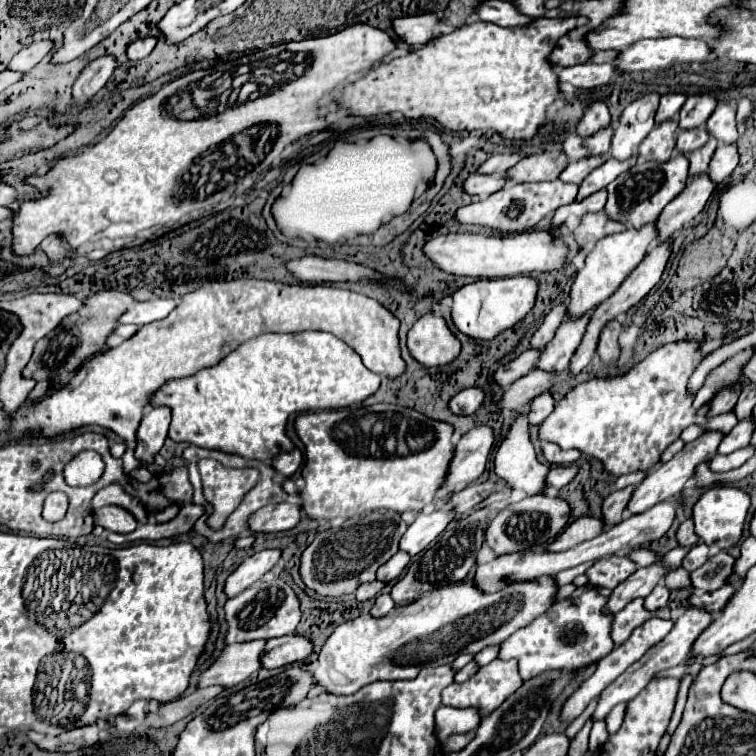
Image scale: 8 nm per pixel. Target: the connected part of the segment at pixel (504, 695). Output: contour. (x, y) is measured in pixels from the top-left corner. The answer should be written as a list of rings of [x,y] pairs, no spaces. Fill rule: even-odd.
[[[493,660],[491,664],[483,666],[477,670],[475,676],[471,676],[469,680],[461,682],[461,684],[451,684],[443,690],[441,698],[445,706],[453,706],[453,708],[477,708],[481,712],[481,718],[487,718],[489,714],[493,714],[511,694],[515,694],[521,688],[523,680],[517,672],[517,662],[515,660]]]

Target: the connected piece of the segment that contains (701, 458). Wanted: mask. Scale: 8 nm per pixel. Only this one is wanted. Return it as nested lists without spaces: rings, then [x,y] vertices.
[[[703,432],[697,440],[685,444],[685,448],[683,448],[679,454],[675,454],[675,458],[671,458],[669,462],[659,464],[657,470],[651,470],[651,472],[645,476],[645,480],[635,486],[635,490],[633,490],[633,494],[631,494],[631,500],[629,500],[629,504],[627,504],[627,512],[631,512],[631,514],[641,514],[641,512],[645,512],[647,508],[651,508],[653,504],[659,504],[659,502],[663,502],[663,500],[667,500],[667,498],[671,498],[671,496],[677,496],[677,494],[683,490],[685,482],[693,476],[695,466],[697,466],[699,462],[707,462],[707,460],[711,460],[711,458],[715,456],[717,446],[719,446],[721,440],[723,440],[723,436],[721,436],[719,432]]]

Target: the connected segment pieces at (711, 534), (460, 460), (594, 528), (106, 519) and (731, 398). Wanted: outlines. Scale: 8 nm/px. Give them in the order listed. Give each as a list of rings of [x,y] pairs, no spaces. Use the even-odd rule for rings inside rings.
[[[715,486],[709,488],[701,500],[693,506],[693,520],[695,520],[695,534],[707,544],[715,546],[719,550],[727,550],[731,546],[737,546],[743,530],[745,530],[745,520],[749,512],[749,496],[739,490],[739,488],[729,488],[729,486]]]
[[[477,426],[469,434],[465,434],[455,446],[455,454],[449,462],[441,490],[451,494],[455,492],[455,488],[461,490],[473,484],[485,470],[493,440],[493,430],[489,426]]]
[[[581,516],[575,522],[571,522],[551,544],[547,544],[545,550],[549,552],[561,552],[561,550],[569,550],[597,534],[603,532],[603,524],[597,518],[591,516]]]
[[[103,506],[95,510],[95,524],[117,534],[127,534],[137,528],[137,520],[133,518],[133,514],[129,514],[121,506]]]
[[[721,388],[715,398],[713,398],[713,404],[709,406],[709,416],[717,416],[717,414],[723,414],[723,412],[729,412],[735,408],[737,404],[737,390],[735,388]]]

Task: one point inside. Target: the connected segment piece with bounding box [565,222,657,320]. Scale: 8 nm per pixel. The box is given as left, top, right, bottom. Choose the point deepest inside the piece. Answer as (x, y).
(615, 257)

